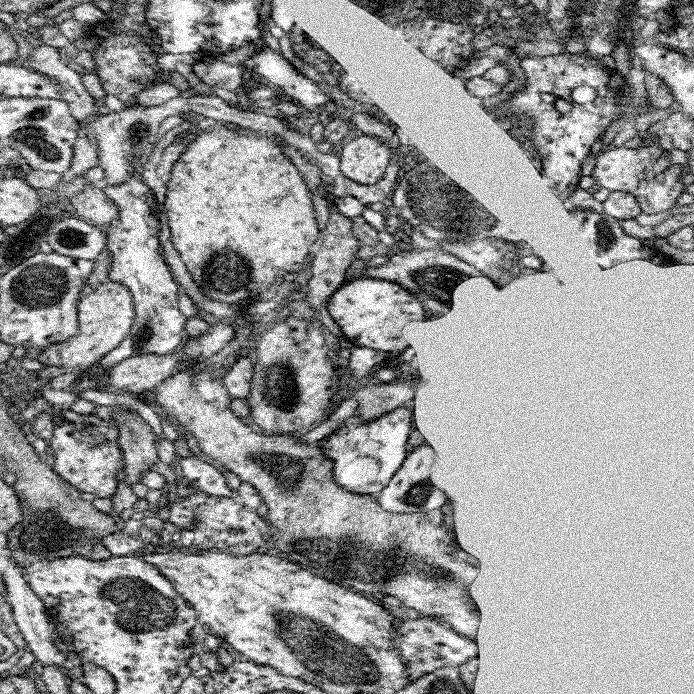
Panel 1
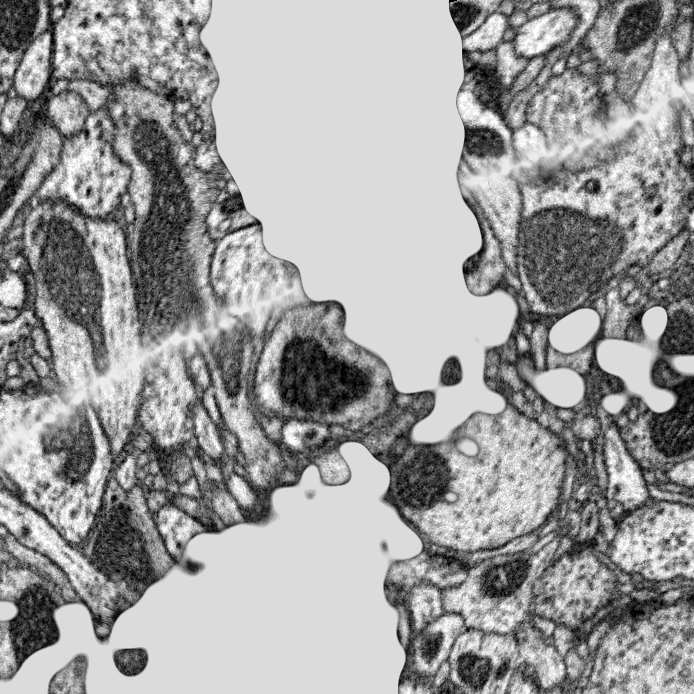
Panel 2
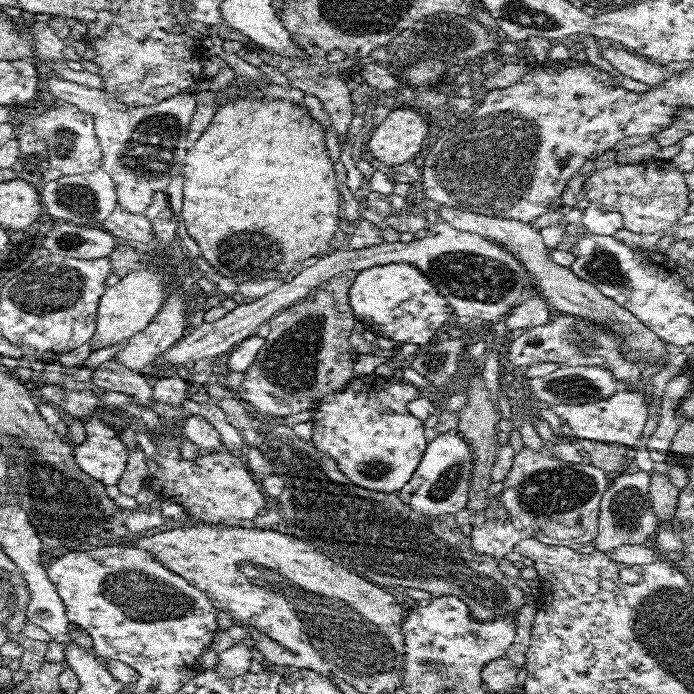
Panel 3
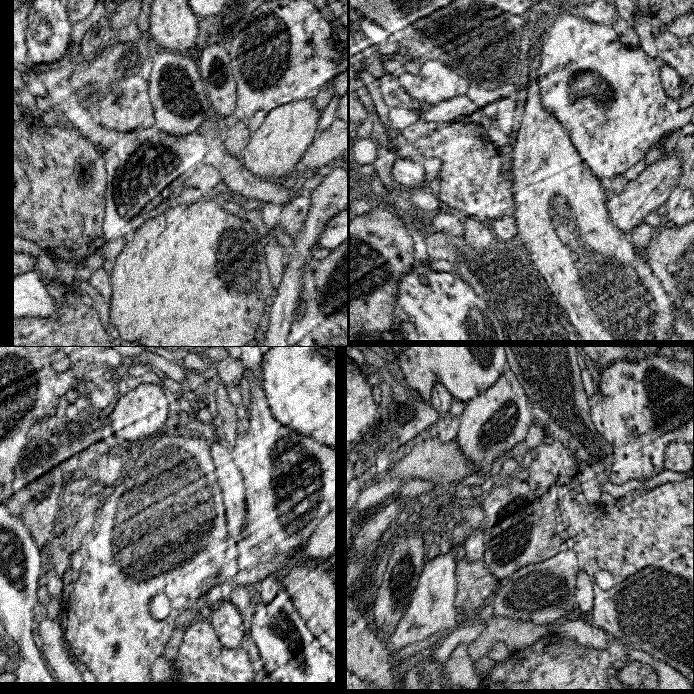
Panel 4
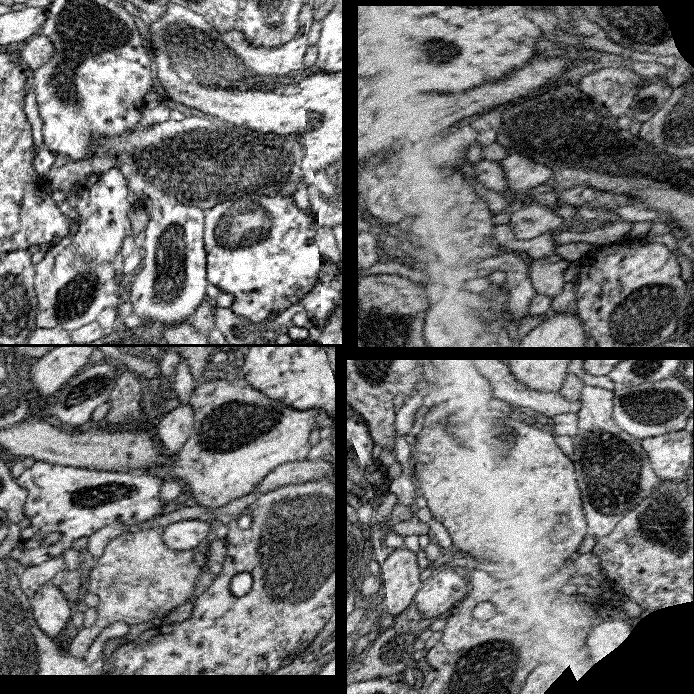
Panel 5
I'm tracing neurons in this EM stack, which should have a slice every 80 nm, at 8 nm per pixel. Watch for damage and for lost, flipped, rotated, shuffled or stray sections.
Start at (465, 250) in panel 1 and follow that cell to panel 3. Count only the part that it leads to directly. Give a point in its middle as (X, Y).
(573, 297)

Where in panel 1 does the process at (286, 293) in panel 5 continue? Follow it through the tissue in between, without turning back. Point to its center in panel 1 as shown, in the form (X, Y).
(368, 455)

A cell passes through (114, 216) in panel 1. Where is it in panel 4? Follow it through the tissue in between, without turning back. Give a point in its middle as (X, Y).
(233, 175)

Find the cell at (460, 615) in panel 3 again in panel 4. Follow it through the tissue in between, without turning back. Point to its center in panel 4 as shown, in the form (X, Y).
(640, 407)

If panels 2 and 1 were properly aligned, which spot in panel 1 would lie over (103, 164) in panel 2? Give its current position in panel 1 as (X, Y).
(441, 636)

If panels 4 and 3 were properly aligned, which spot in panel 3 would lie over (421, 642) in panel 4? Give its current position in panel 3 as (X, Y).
(650, 413)

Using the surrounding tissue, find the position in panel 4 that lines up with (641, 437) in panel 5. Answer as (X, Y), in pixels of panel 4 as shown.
(161, 124)

